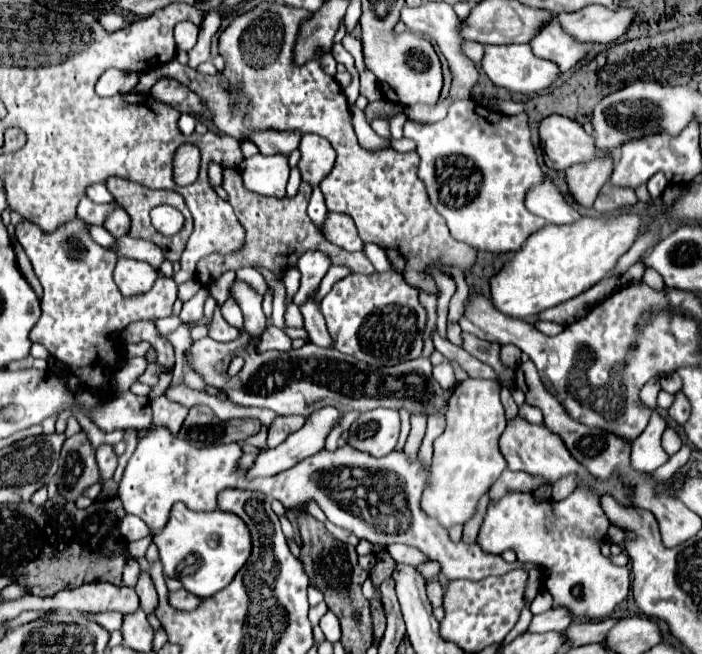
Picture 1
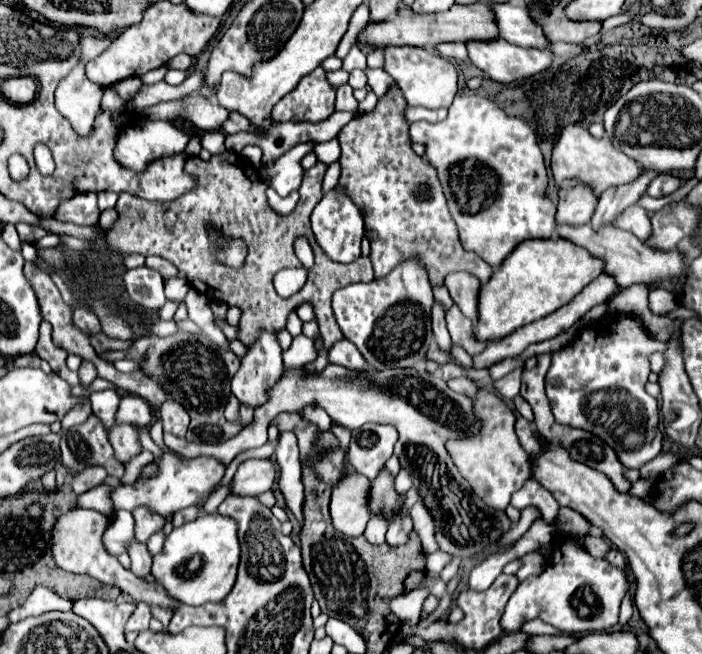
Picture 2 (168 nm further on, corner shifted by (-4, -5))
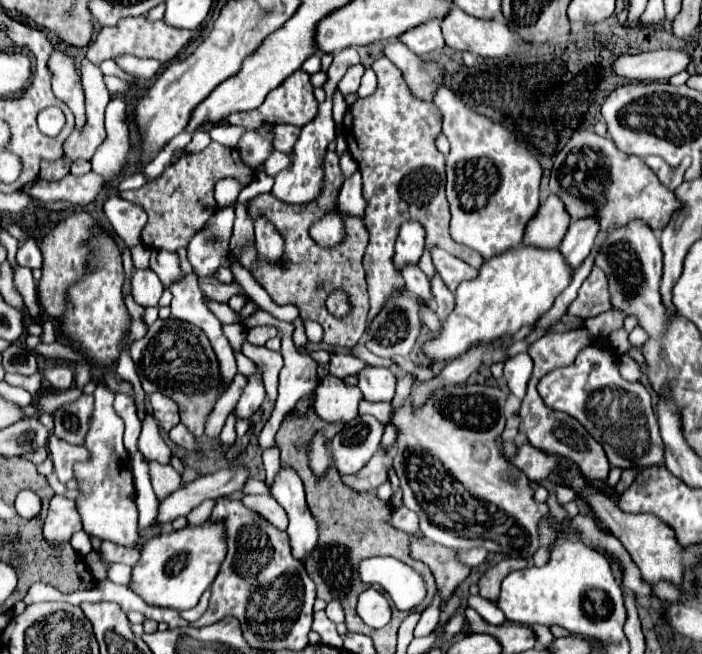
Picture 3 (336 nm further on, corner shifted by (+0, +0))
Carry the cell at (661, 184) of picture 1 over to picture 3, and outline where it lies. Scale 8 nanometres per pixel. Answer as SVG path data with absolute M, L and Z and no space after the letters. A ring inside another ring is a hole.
M646 156L642 162L658 176L658 180L660 180L666 188L676 190L676 188L682 184L682 174L684 174L684 170L680 170L680 166L678 166L678 168L672 168L672 166L668 166L662 158L656 158L656 156Z

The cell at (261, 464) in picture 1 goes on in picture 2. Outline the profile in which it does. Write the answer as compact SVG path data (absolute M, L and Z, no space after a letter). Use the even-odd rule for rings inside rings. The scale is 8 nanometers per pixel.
M248 459L244 461L232 481L232 493L258 497L270 491L276 479L276 465L270 459Z

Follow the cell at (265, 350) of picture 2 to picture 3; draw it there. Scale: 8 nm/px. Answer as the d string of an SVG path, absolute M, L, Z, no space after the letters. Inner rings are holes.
M260 374L250 376L248 378L248 384L246 384L246 388L242 392L242 398L236 404L236 408L234 408L234 416L238 420L242 420L242 418L250 420L252 414L260 408L260 404L262 404L264 398L266 398L266 392L264 392L264 384L262 384Z

